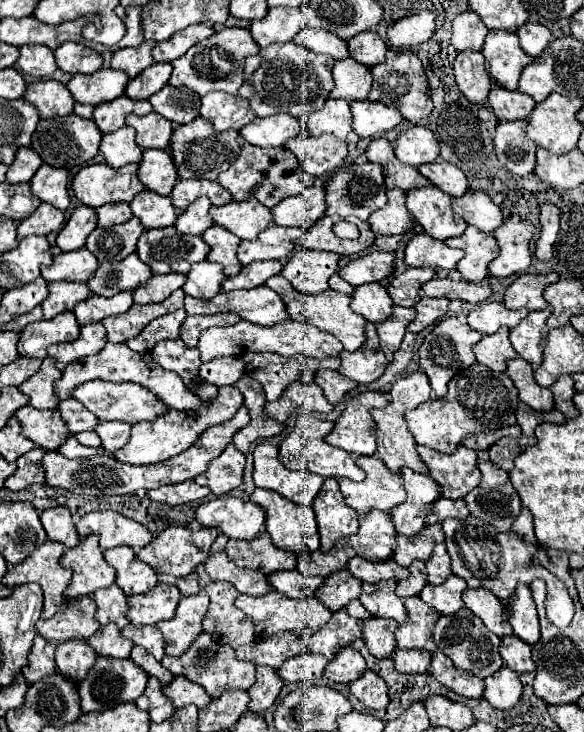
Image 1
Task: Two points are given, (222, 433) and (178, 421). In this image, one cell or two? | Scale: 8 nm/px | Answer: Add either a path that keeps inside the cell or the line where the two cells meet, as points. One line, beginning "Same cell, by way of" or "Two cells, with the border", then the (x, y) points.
Two cells, with the border (184, 452), (199, 439), (199, 436), (203, 435), (203, 432), (207, 431), (207, 428), (226, 423), (227, 420), (231, 420), (239, 411)

